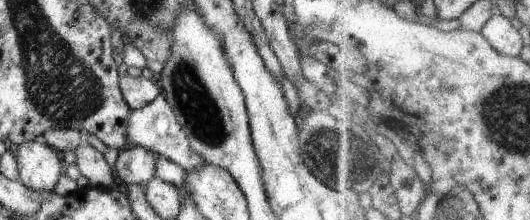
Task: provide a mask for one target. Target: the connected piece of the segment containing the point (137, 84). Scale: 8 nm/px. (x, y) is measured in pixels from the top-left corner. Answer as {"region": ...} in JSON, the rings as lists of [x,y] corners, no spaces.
{"region":[[[126,74],[120,78],[119,87],[123,100],[131,110],[145,107],[160,95],[160,89],[154,84],[154,80],[148,80],[143,76]]]}

